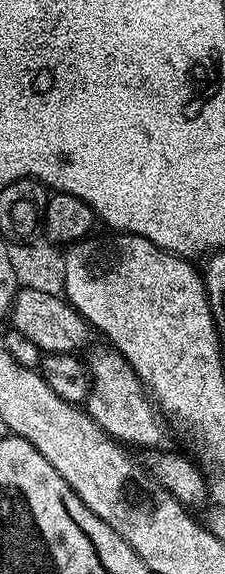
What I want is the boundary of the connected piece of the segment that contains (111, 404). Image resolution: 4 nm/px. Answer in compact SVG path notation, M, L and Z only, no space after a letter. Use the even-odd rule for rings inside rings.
M106 347L107 349L90 350L91 357L86 358L87 368L91 371L91 390L85 402L85 408L89 416L95 420L103 428L103 432L108 437L115 438L116 441L124 446L143 445L144 450L154 449L162 446L163 440L167 437L167 429L169 433L169 425L162 413L159 412L152 396L148 393L147 388L141 383L141 379L137 375L137 371L133 371L131 364L120 355L114 347Z

